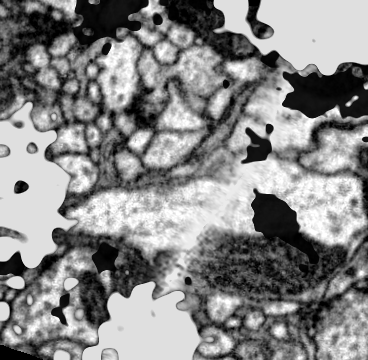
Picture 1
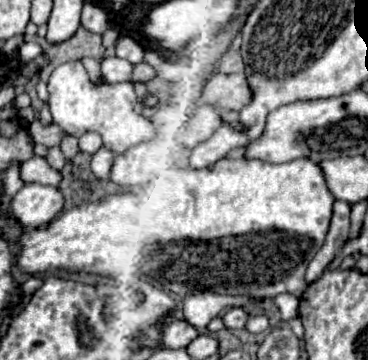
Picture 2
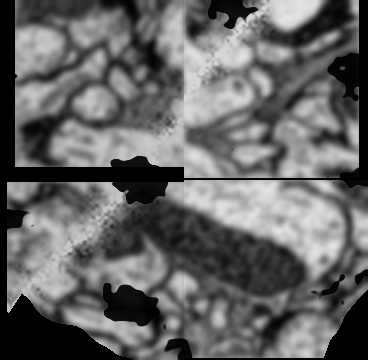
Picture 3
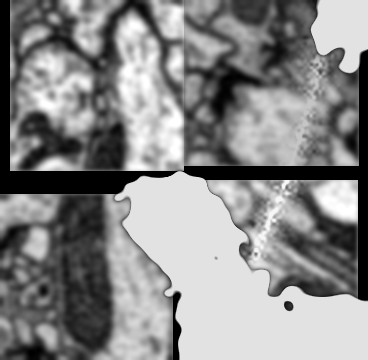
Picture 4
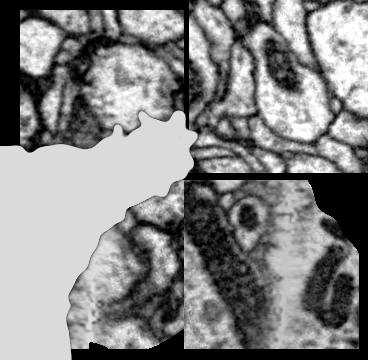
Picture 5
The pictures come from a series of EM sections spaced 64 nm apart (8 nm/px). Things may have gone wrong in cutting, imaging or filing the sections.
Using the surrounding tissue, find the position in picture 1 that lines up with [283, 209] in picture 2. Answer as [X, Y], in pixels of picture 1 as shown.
[313, 220]

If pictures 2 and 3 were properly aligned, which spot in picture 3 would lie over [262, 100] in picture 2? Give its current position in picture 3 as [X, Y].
[327, 130]

